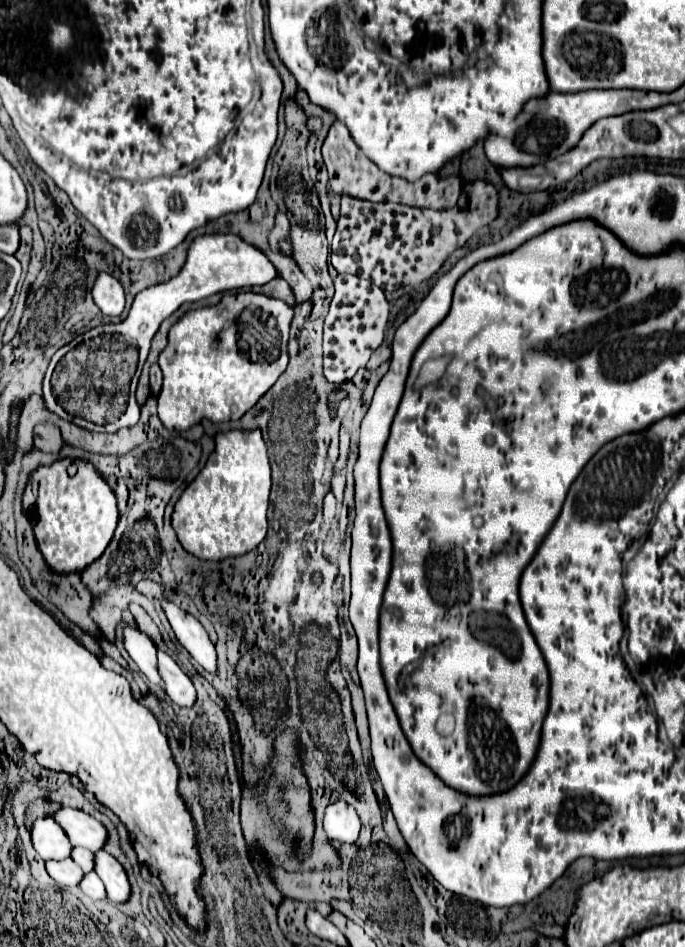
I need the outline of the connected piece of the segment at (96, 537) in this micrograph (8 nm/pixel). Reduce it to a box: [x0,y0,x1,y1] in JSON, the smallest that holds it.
[30,460,118,574]

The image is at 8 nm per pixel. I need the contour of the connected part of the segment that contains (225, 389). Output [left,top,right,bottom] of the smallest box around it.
[158,292,292,432]

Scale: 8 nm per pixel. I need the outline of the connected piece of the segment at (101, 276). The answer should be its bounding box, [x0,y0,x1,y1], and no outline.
[92,272,124,316]

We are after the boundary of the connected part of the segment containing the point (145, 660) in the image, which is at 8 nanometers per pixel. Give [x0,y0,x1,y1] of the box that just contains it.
[124,626,166,692]

